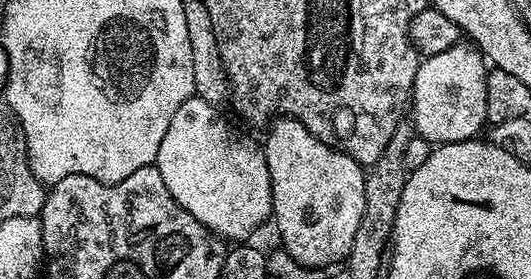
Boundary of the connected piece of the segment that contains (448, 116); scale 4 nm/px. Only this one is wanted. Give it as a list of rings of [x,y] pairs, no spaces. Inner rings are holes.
[[[459,44],[448,48],[444,52],[439,54],[432,54],[426,57],[423,57],[418,64],[418,71],[414,77],[414,88],[410,91],[410,101],[408,103],[408,114],[412,119],[412,130],[415,135],[418,134],[422,138],[427,138],[428,141],[434,142],[430,144],[445,144],[447,142],[469,142],[471,140],[477,139],[478,134],[484,127],[487,125],[486,120],[486,75],[488,73],[488,63],[481,53],[473,45],[470,44]]]

